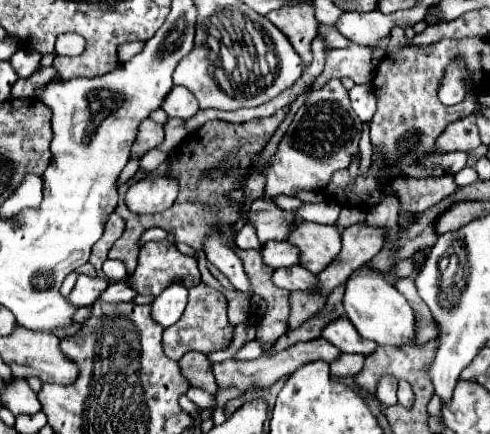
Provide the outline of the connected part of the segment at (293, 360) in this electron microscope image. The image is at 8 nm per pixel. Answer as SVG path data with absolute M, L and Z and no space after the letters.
M317 338L317 340L309 340L309 342L297 342L277 354L261 354L259 358L255 360L247 360L247 362L237 362L237 360L223 360L219 364L212 365L213 374L217 378L217 384L219 384L219 390L225 390L225 388L239 388L243 392L247 392L249 388L253 386L259 386L259 388L269 388L273 386L279 378L283 376L289 376L293 374L301 364L309 364L313 360L325 360L325 362L333 362L341 352L329 344L327 340L323 338Z

